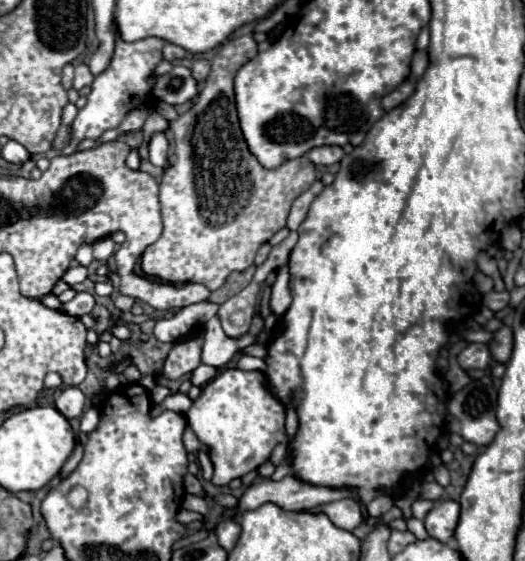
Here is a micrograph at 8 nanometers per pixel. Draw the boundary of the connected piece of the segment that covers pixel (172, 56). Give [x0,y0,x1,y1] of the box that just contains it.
[163,43,185,61]

